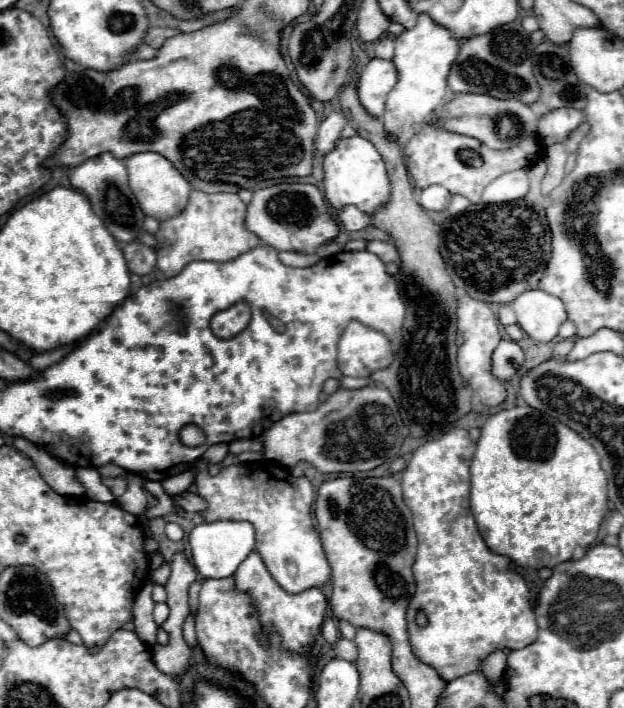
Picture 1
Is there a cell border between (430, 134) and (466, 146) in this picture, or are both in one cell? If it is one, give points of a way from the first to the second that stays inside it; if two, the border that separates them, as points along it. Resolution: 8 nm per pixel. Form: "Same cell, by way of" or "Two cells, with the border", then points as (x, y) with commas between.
Same cell, by way of (448, 144)

